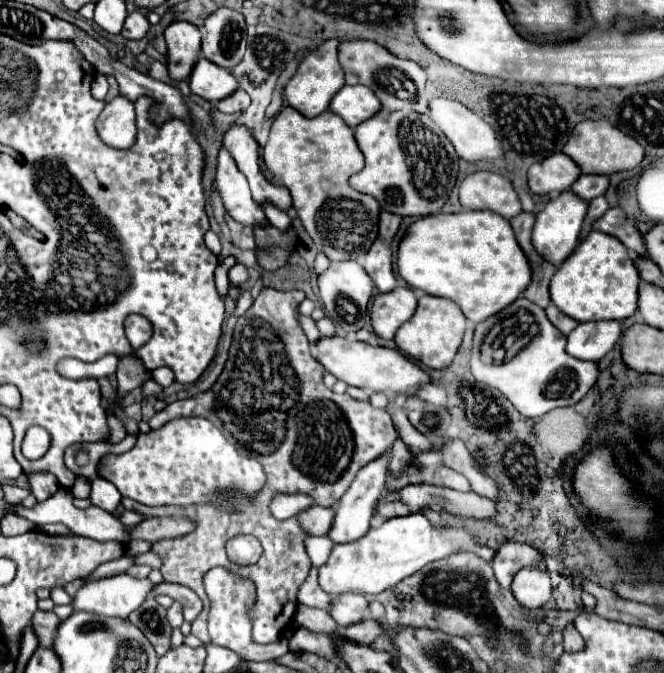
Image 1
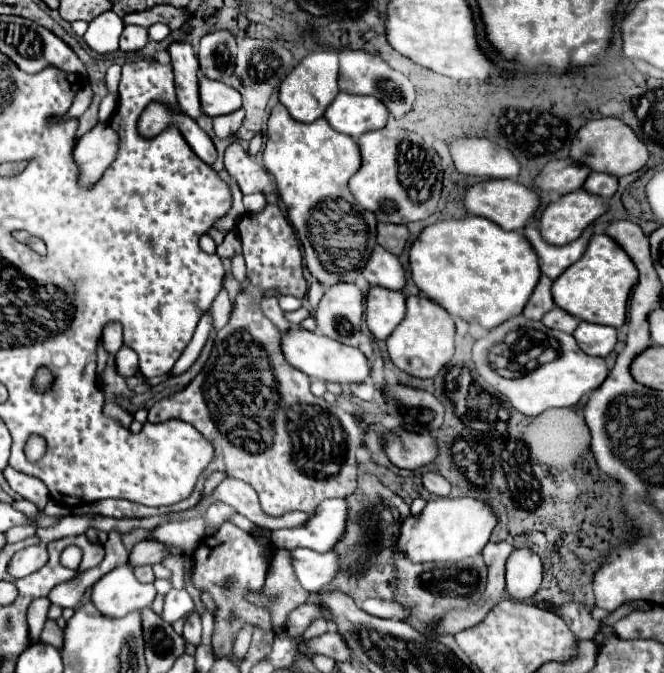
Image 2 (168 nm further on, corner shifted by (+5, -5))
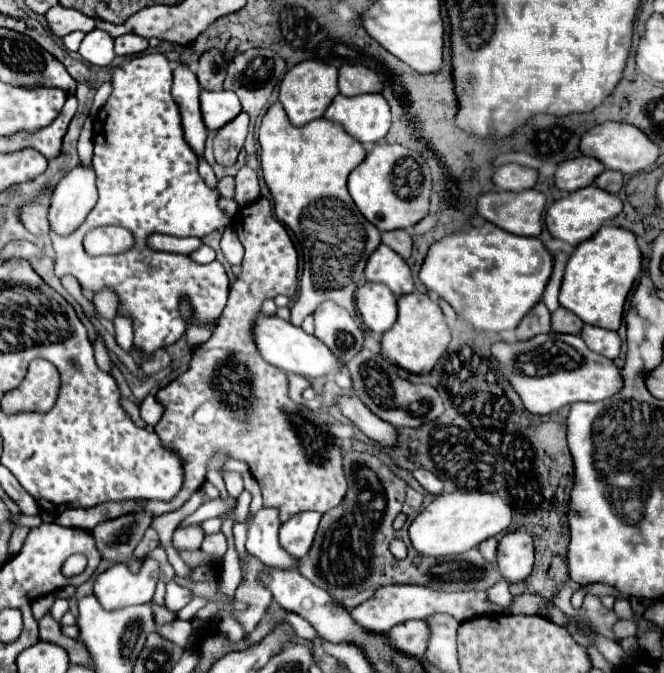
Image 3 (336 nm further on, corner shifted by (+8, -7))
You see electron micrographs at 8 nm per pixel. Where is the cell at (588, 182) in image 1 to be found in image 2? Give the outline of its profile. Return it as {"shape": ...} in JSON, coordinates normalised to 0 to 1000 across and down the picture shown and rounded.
{"shape":[[[890,257],[887,266],[881,269],[878,281],[905,290],[908,296],[920,296],[929,284],[929,263],[914,260],[914,257]]]}

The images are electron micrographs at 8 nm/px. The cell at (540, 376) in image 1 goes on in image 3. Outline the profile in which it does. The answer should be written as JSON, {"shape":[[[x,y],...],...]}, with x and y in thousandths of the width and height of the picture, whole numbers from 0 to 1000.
{"shape":[[[840,495],[840,504],[843,507],[858,507],[858,513],[880,530],[880,536],[877,536],[873,545],[867,545],[861,551],[840,551],[840,554],[822,557],[822,560],[792,560],[786,554],[774,554],[774,548],[771,548],[771,539],[777,533],[777,527],[789,522],[786,513],[804,513],[801,504],[798,507],[780,507],[780,510],[753,507],[753,510],[744,510],[738,516],[741,530],[750,536],[753,551],[759,554],[759,560],[765,563],[771,578],[783,587],[792,611],[798,611],[804,617],[828,617],[828,614],[840,611],[843,605],[867,599],[867,596],[907,596],[907,593],[916,593],[916,590],[922,590],[937,575],[937,560],[931,554],[931,545],[919,533],[889,522],[883,516],[883,510],[870,498]]]}

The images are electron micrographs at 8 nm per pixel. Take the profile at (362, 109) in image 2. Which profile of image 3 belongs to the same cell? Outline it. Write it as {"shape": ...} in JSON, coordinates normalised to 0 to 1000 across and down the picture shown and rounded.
{"shape":[[[572,138],[536,144],[506,141],[488,174],[494,180],[512,183],[518,195],[548,215],[575,210],[587,192],[584,153]]]}

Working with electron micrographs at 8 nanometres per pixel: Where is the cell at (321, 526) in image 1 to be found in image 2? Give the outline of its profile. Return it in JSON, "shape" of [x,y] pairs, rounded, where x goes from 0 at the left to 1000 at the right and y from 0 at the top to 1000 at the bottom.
{"shape":[[[342,709],[327,727],[324,733],[303,750],[297,750],[294,756],[282,756],[282,759],[273,759],[273,762],[261,762],[261,771],[279,771],[279,768],[297,768],[297,765],[306,765],[309,756],[321,747],[333,741],[336,747],[348,750],[351,756],[357,756],[363,765],[369,765],[381,780],[393,783],[393,786],[402,786],[402,789],[414,789],[414,786],[423,786],[423,783],[444,783],[444,780],[456,780],[456,774],[462,774],[462,762],[453,762],[453,759],[441,759],[441,762],[432,762],[426,768],[408,768],[402,765],[393,750],[390,750],[390,741],[387,741],[387,733],[378,721],[372,721],[369,715],[363,712],[354,712],[354,709]]]}

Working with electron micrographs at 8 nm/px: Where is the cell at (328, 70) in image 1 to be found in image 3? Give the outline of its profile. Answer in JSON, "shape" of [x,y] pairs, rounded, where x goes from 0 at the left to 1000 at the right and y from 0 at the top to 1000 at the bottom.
{"shape":[[[455,91],[455,94],[443,97],[428,111],[428,117],[422,123],[422,144],[419,144],[434,177],[443,186],[461,186],[473,177],[482,177],[488,171],[488,165],[494,162],[494,156],[500,153],[500,147],[509,141],[506,114],[509,114],[509,103],[503,97],[494,97],[494,94]]]}

